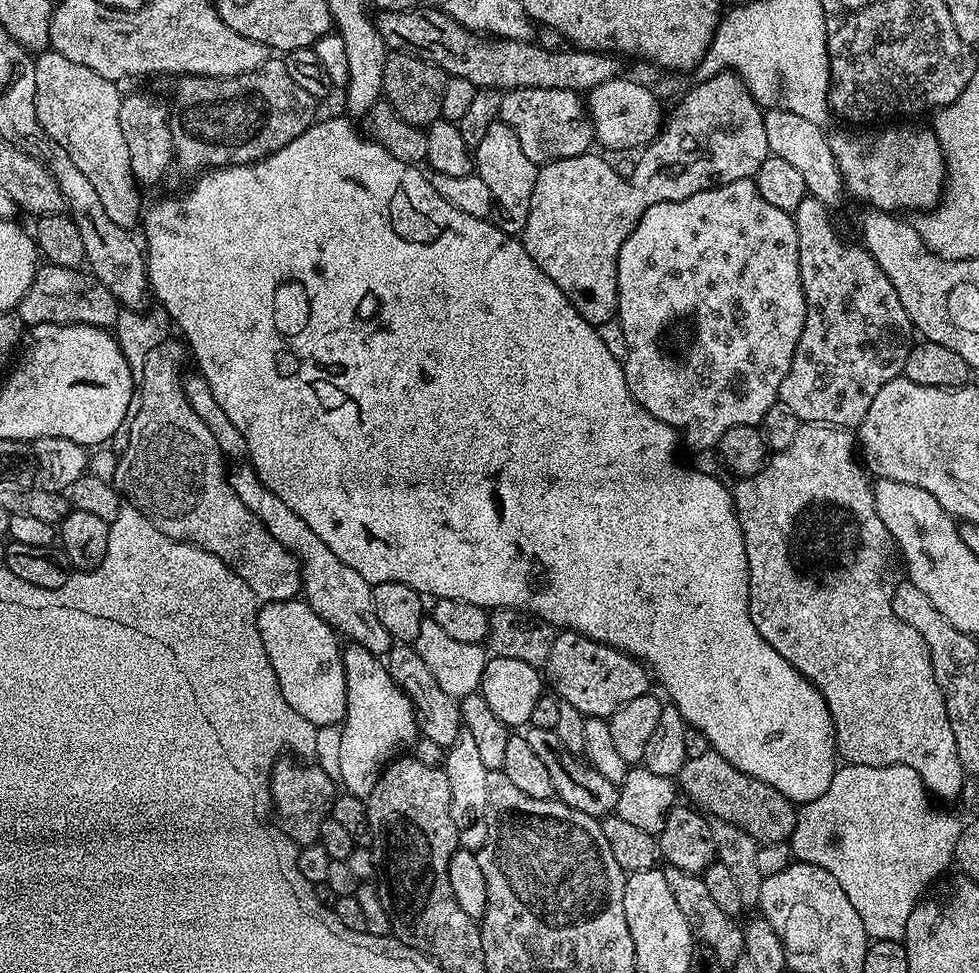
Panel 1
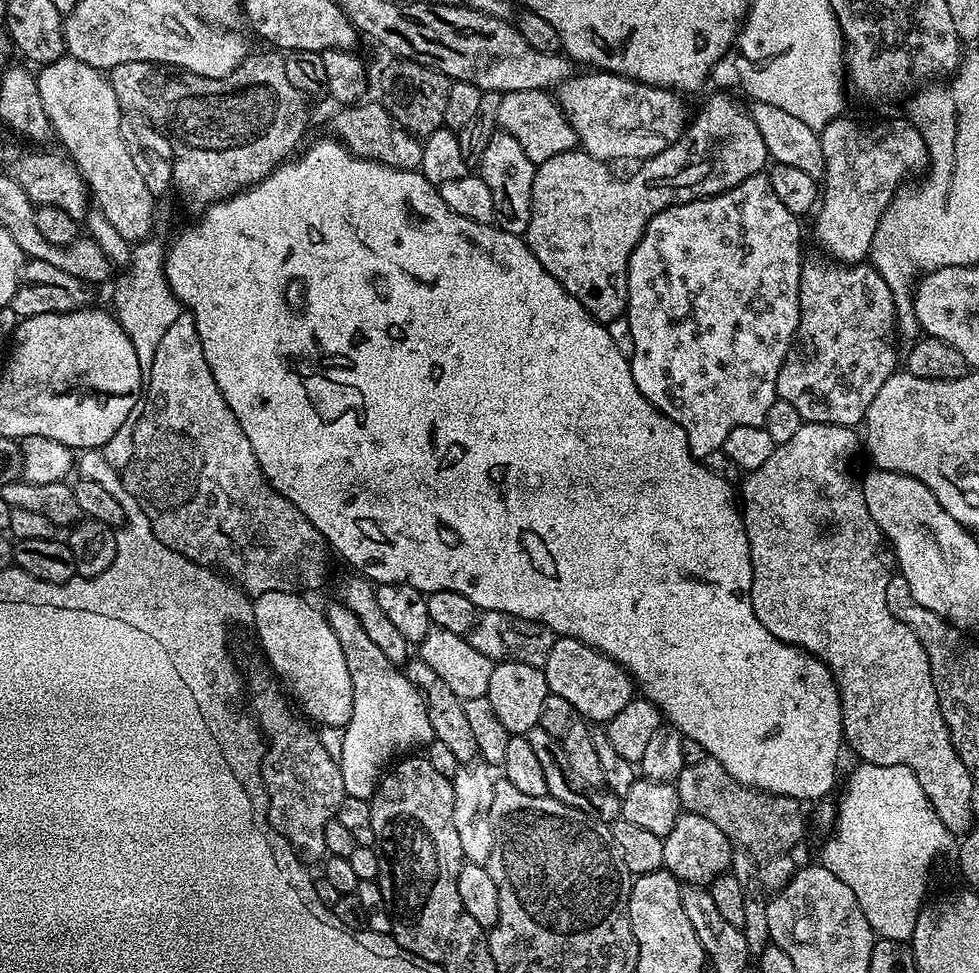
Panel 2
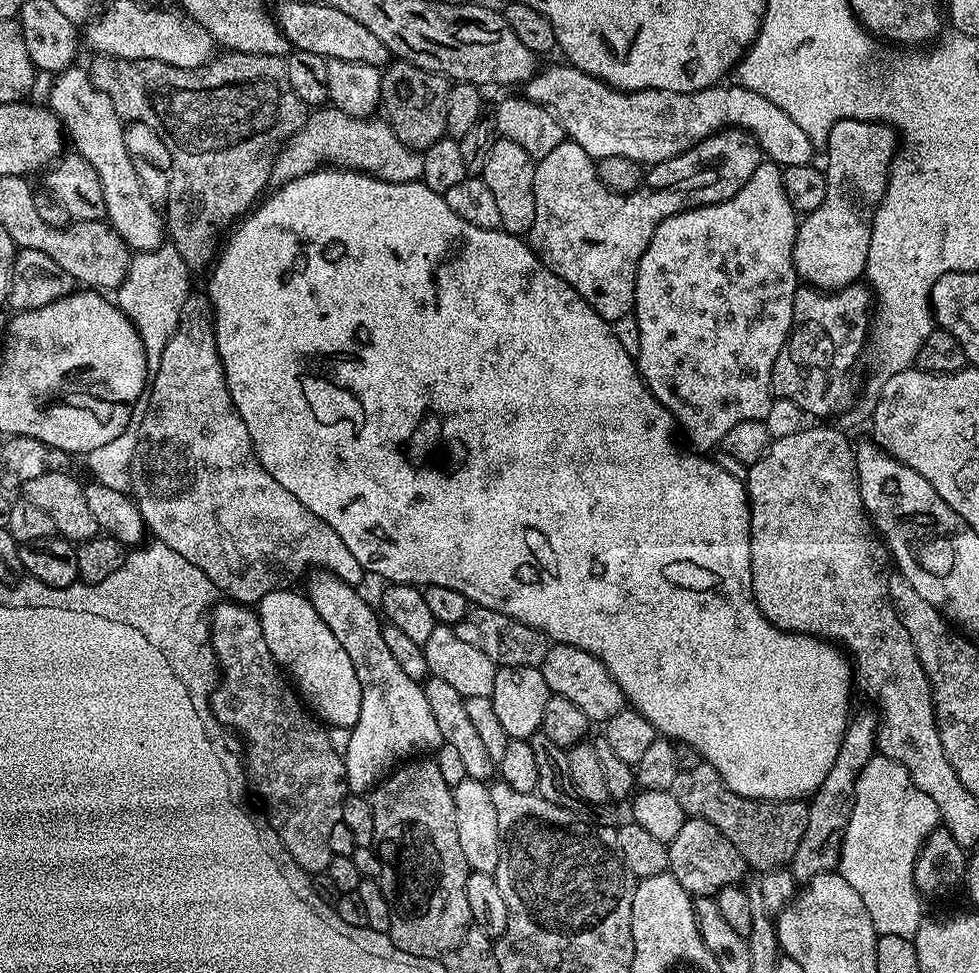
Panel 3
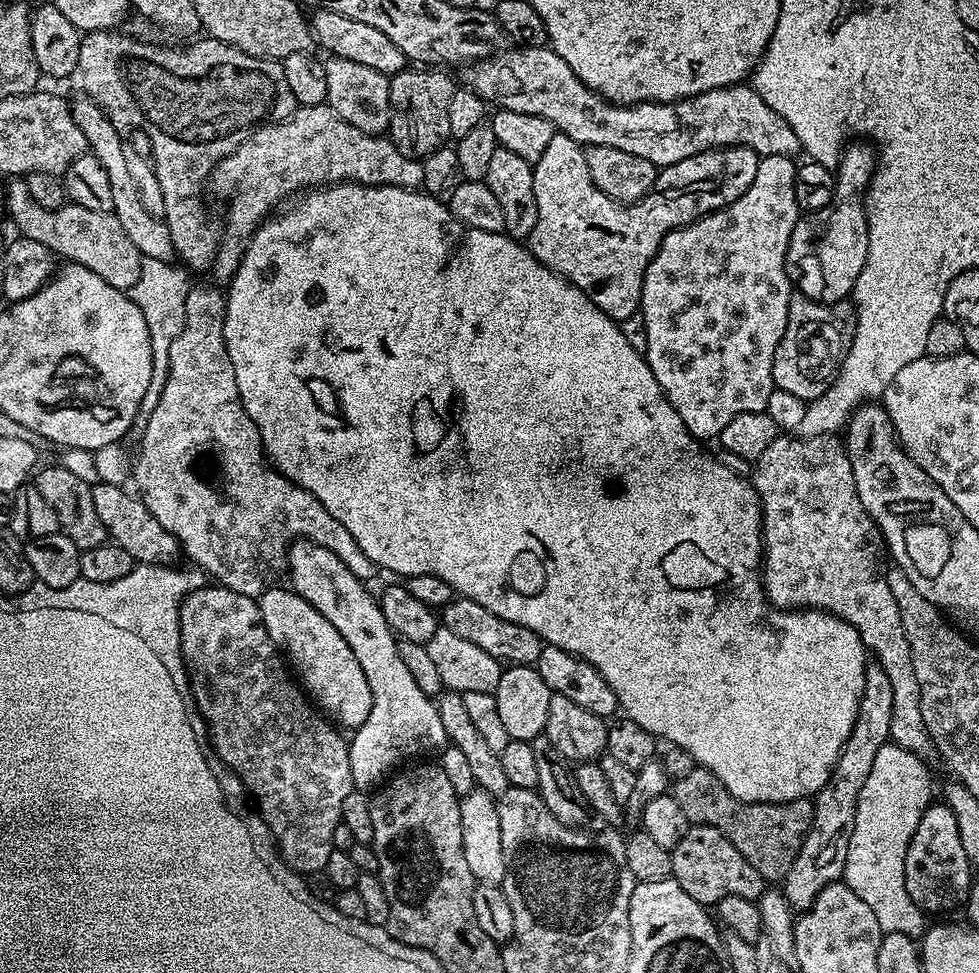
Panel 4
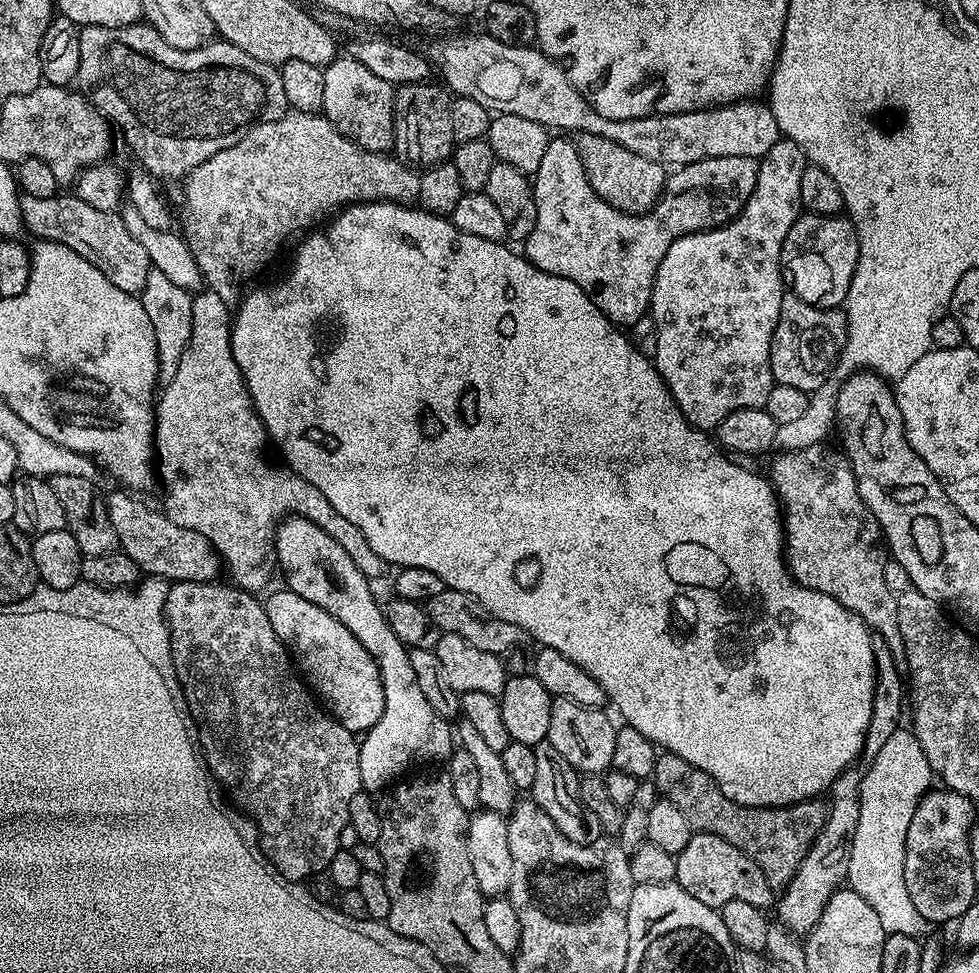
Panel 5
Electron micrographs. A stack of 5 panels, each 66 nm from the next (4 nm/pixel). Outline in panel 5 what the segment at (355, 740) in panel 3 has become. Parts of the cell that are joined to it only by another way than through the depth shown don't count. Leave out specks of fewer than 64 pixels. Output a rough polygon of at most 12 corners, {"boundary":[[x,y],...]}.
{"boundary":[[301,516],[276,526],[287,591],[338,618],[380,667],[361,789],[447,761],[453,729],[418,690],[369,577]]}

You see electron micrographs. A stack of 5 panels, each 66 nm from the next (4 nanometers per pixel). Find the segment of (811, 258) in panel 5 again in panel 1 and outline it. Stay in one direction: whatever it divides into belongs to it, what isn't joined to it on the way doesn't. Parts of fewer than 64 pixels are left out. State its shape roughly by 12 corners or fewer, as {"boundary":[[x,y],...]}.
{"boundary":[[931,127],[828,132],[849,197],[931,210],[946,179]]}

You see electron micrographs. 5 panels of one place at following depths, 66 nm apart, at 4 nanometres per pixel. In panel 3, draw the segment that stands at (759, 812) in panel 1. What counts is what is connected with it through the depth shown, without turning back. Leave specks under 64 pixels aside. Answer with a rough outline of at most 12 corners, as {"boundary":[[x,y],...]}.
{"boundary":[[703,762],[670,791],[749,869],[791,865],[804,800],[751,800]]}

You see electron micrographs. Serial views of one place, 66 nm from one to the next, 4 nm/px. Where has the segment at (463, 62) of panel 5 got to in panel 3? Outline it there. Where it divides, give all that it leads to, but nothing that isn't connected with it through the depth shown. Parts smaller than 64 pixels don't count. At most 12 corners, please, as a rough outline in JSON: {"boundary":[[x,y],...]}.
{"boundary":[[567,62],[523,95],[597,162],[660,164],[743,128],[813,163],[790,114],[738,82],[624,92]]}

